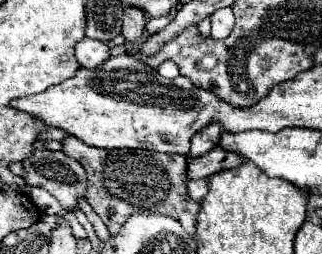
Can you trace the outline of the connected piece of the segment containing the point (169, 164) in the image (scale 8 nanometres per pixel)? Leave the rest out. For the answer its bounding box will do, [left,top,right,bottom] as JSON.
[61,137,199,235]

